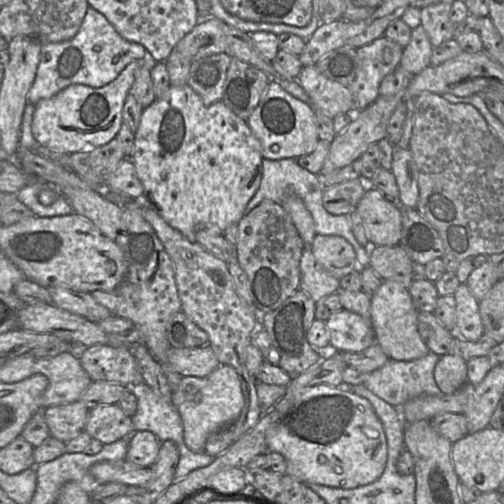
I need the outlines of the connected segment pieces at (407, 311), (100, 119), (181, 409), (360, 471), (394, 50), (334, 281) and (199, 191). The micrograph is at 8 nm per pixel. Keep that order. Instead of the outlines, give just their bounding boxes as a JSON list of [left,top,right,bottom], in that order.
[[370,280,430,361],[31,55,156,154],[173,364,245,453],[267,384,388,489],[349,36,403,111],[300,245,341,301],[129,85,262,242]]

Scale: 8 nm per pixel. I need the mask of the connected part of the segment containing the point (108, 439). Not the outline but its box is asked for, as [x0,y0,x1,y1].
[85,404,135,444]

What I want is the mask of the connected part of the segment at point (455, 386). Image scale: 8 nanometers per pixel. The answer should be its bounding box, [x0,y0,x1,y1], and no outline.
[433,354,467,394]

